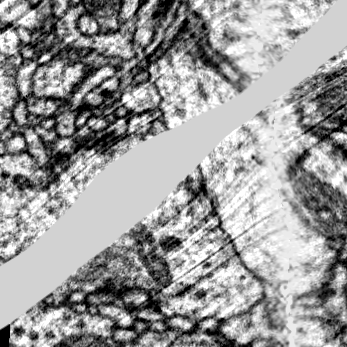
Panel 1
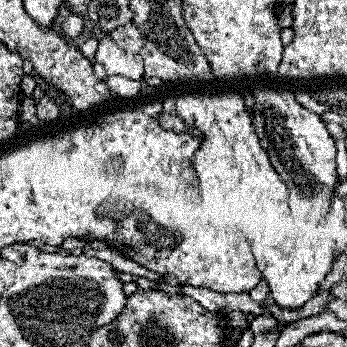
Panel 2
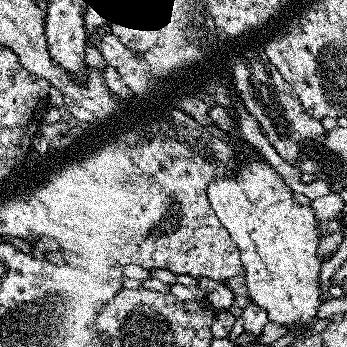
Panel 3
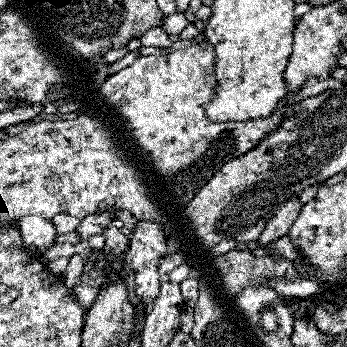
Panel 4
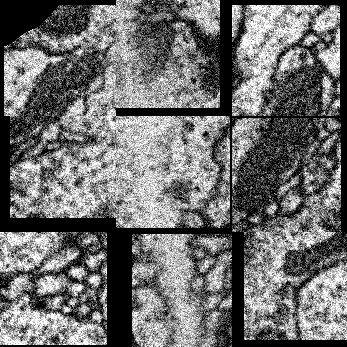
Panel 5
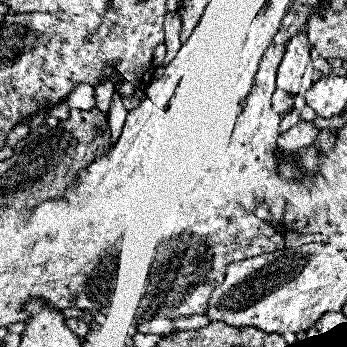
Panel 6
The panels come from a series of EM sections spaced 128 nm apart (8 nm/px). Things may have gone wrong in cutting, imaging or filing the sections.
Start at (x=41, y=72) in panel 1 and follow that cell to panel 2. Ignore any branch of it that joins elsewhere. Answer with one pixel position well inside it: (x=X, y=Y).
(x=48, y=109)

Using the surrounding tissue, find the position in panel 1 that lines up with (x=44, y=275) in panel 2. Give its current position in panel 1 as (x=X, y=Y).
(x=58, y=329)

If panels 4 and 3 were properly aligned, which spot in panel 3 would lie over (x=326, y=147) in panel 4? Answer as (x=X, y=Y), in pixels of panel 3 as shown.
(x=328, y=150)

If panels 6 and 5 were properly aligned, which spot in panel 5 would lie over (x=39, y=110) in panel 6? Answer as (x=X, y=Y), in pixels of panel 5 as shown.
(x=291, y=195)

